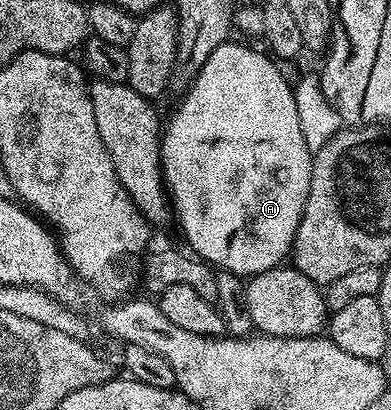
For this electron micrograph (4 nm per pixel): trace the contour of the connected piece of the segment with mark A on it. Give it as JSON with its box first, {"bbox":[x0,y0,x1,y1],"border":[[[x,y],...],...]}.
{"bbox":[160,42,312,278],"border":[[[227,42],[221,44],[219,48],[212,51],[210,57],[208,57],[207,61],[204,62],[201,69],[199,69],[198,73],[193,76],[193,79],[189,81],[188,86],[190,89],[186,92],[186,97],[183,98],[182,101],[178,104],[178,109],[175,110],[174,113],[170,116],[170,121],[165,121],[164,131],[161,133],[160,139],[162,141],[162,174],[166,182],[166,187],[170,193],[170,198],[172,201],[172,212],[176,217],[176,224],[178,220],[178,224],[182,227],[182,236],[186,239],[185,247],[189,249],[191,253],[197,259],[206,261],[207,264],[213,266],[215,269],[224,270],[231,272],[232,274],[241,277],[241,278],[249,278],[251,276],[255,276],[256,274],[260,274],[264,270],[272,270],[273,268],[279,267],[283,263],[282,260],[291,255],[294,239],[296,238],[296,230],[300,226],[300,218],[304,214],[304,202],[308,202],[308,190],[310,189],[310,165],[312,163],[312,154],[308,150],[308,142],[304,142],[304,134],[300,131],[300,114],[296,114],[296,98],[294,97],[294,90],[291,84],[291,81],[286,81],[284,77],[282,77],[282,72],[277,68],[279,65],[275,63],[273,59],[265,51],[257,52],[254,48],[245,48],[242,44],[234,44],[235,42]]]}

